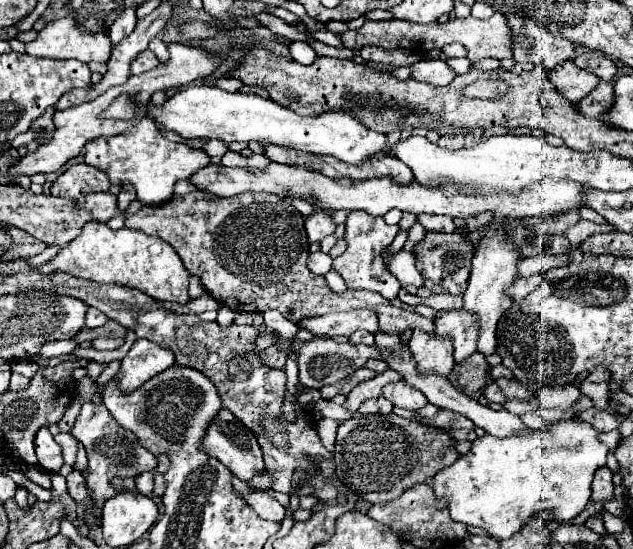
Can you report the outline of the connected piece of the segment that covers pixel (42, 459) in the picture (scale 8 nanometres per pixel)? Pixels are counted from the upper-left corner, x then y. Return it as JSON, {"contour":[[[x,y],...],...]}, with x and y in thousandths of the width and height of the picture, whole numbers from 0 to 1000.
{"contour":[[[66,778],[57,796],[54,796],[54,818],[57,818],[57,832],[60,832],[60,847],[76,858],[76,862],[88,862],[95,858],[95,851],[101,847],[98,840],[98,818],[95,811],[85,803],[85,796],[79,792],[79,785],[73,778]]]}

